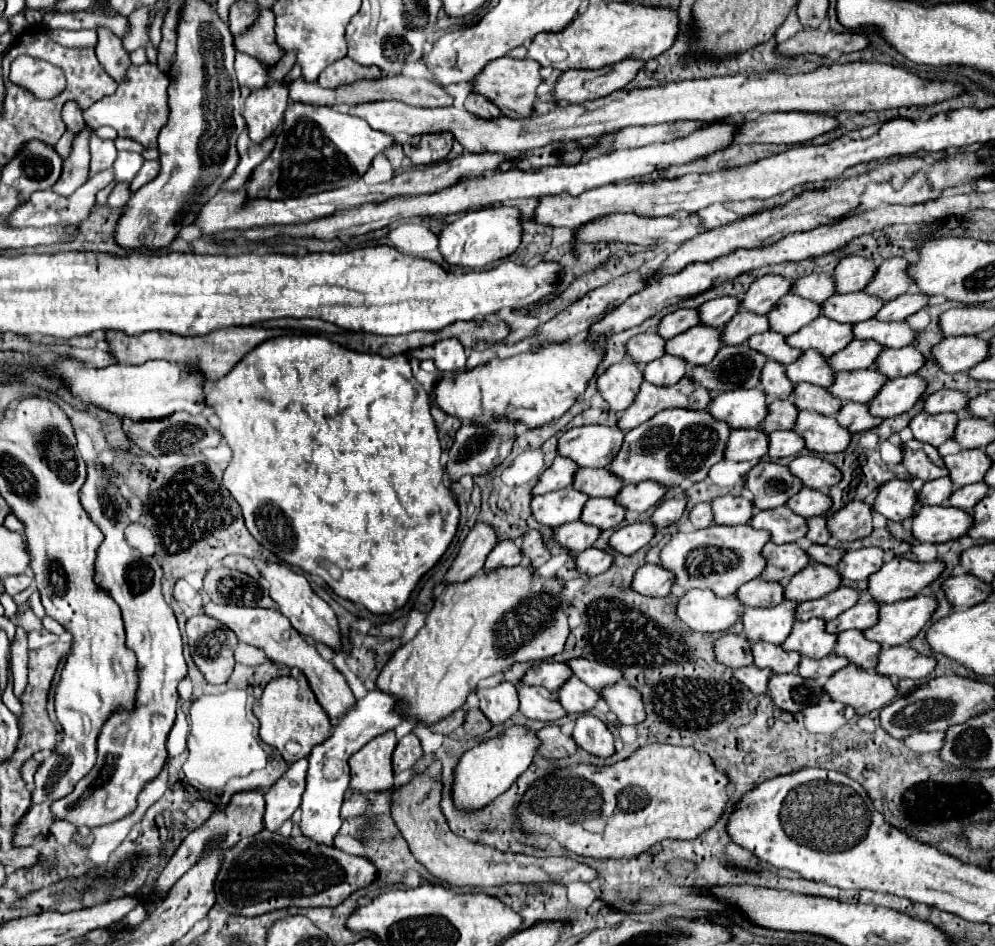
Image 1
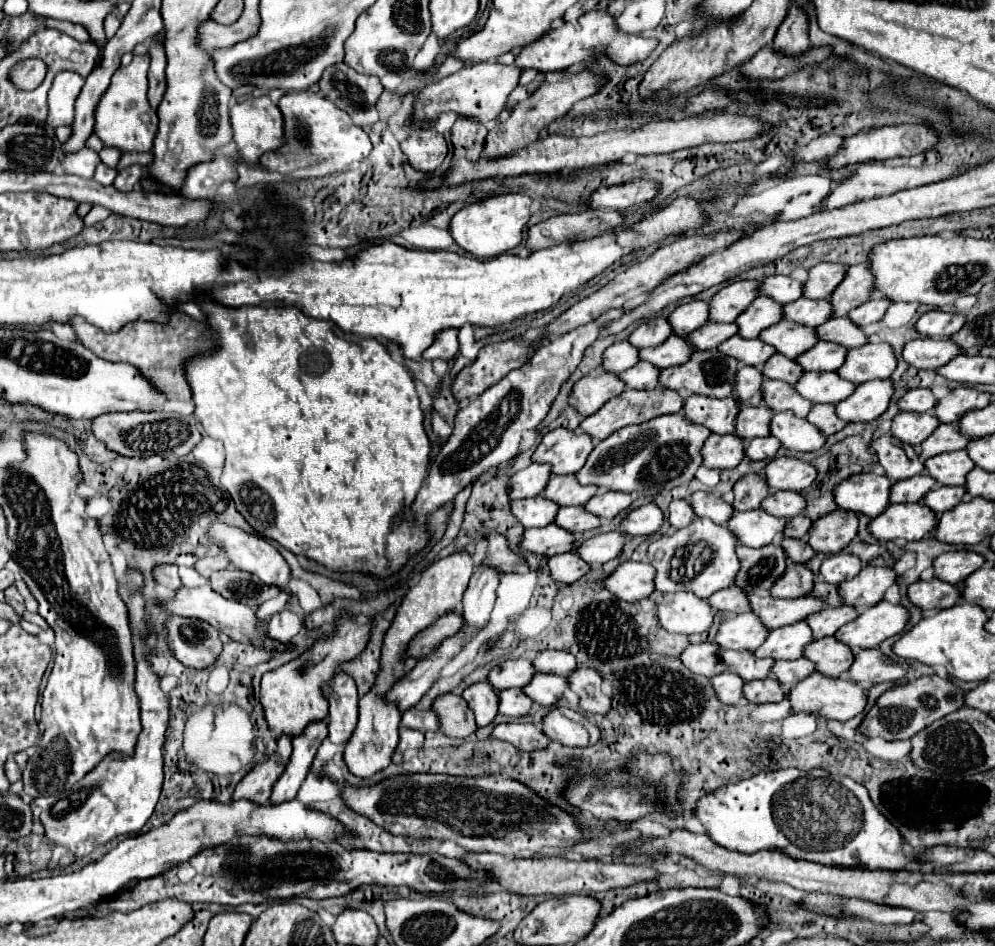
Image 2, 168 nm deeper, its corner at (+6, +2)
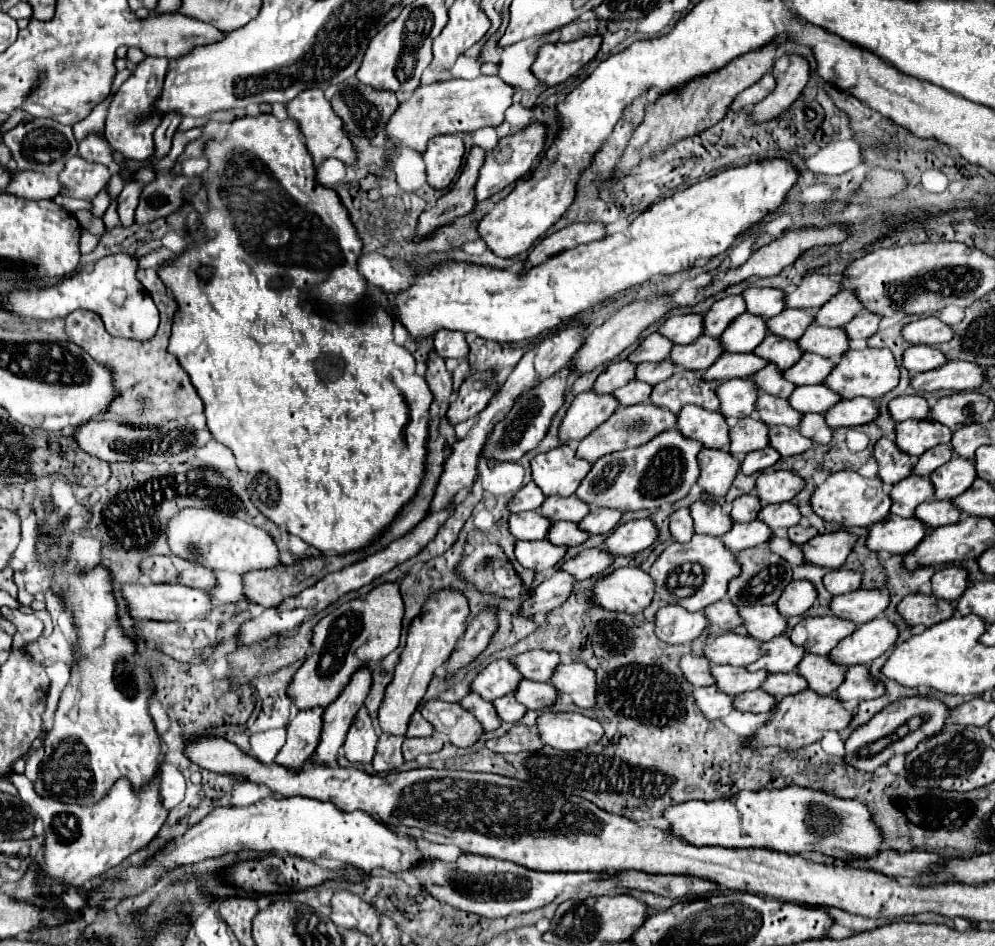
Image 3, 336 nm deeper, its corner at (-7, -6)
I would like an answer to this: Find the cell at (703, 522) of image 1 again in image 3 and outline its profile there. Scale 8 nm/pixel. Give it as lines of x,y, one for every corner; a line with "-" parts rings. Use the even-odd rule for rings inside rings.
680,508
670,516
670,532
678,542
690,542
694,536
694,520
690,518
688,508

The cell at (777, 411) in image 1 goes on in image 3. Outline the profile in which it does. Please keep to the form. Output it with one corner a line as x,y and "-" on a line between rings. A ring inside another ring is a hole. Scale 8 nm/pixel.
746,416
738,420
736,426
730,428
730,454
744,456
754,450
762,450
770,444
768,440
768,424
764,424
756,416

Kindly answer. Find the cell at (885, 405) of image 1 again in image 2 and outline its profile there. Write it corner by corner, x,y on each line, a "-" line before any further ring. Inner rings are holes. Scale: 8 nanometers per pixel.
871,380
859,384
849,398
835,406
835,412
845,422
873,422
887,410
891,396
891,380

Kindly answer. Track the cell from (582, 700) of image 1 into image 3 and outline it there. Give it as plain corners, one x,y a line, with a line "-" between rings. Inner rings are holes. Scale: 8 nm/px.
524,680
514,696
518,702
528,706
528,710
544,710
558,700
558,690
552,684

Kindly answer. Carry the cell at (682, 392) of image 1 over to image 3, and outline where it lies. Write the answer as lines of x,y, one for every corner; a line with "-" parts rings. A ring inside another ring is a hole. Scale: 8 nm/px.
652,402
634,404
634,406
620,406
604,424
600,424
592,434
588,434
586,438
580,440
576,454
580,458
588,458
590,462
596,462
598,458
602,458
602,456
606,456
610,452
640,446
640,444
652,440
654,436
658,436
660,432
676,428
676,422
678,422
676,414
672,414
670,410
662,410
662,408
654,406

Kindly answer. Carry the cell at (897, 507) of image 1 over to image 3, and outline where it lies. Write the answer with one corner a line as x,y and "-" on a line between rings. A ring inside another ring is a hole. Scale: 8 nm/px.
836,472
830,474
814,492
812,508
814,512
828,522
836,522
840,526
870,526
882,522
890,514
890,494
882,488
880,478
864,478
858,472

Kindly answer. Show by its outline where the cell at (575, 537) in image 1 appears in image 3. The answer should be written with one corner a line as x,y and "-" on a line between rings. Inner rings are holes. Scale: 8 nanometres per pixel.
532,540
532,542
516,542
516,560
524,568
532,568
536,572
544,572
550,568
556,568
562,560
564,554
568,552
568,546
556,546
544,540

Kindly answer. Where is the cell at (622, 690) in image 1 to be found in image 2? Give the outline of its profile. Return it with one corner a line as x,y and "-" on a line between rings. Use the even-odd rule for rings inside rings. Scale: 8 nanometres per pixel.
579,666
567,678
569,688
579,696
579,706
587,714
605,714
611,710
611,696
601,690
601,676
589,668

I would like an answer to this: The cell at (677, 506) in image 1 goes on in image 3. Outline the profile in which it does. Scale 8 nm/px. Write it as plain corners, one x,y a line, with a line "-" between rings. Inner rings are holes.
650,518
630,520
616,528
612,536
606,538
606,550
614,556
636,554
650,548
658,538
658,526

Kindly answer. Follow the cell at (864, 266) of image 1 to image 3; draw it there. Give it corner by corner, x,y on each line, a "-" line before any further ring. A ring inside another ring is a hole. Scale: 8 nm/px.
808,274
798,284
798,288
788,294
786,306
788,308
818,310
834,294
838,294
838,290
842,290
842,280
840,278
826,276
826,274

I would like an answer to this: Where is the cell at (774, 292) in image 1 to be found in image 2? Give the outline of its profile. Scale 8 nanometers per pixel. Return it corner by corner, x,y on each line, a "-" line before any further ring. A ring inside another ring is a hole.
739,280
721,288
709,302
711,322
733,322
759,294
757,280

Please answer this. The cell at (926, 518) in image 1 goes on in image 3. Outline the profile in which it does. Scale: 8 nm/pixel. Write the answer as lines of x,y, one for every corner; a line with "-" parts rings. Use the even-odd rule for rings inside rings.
890,514
882,522
870,526
870,536
866,540
870,550
906,554
912,552
928,532
928,524
918,518
900,518

